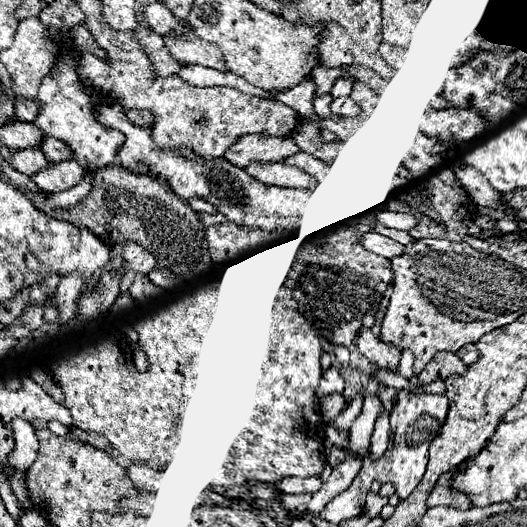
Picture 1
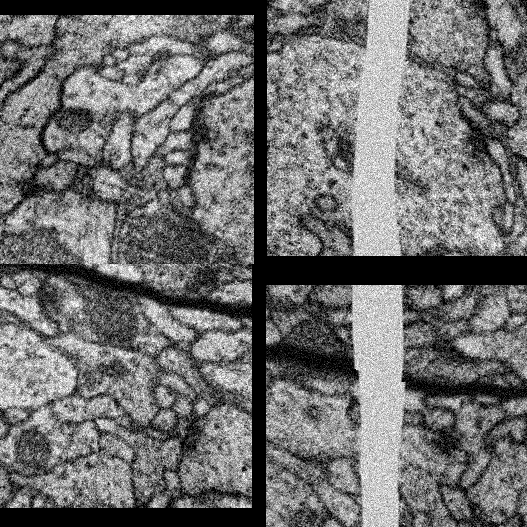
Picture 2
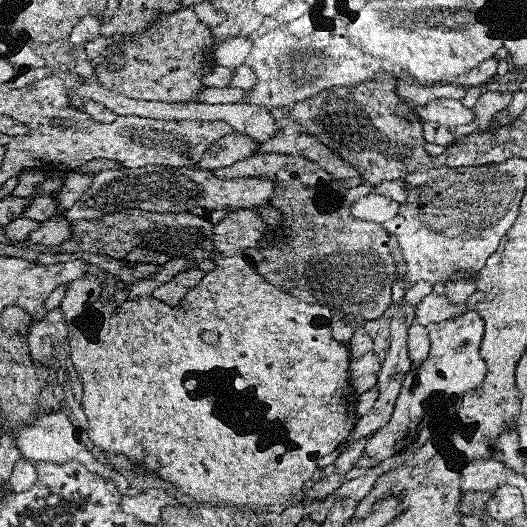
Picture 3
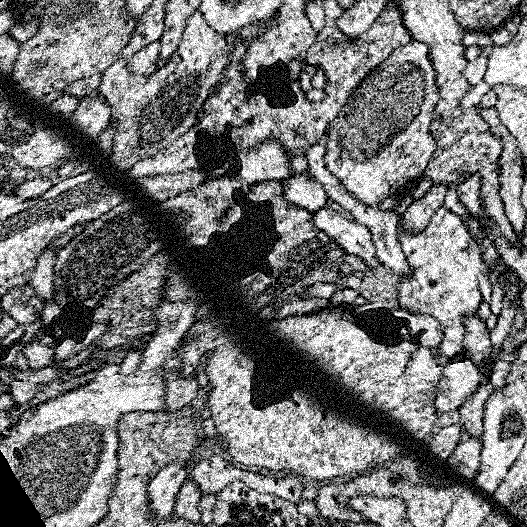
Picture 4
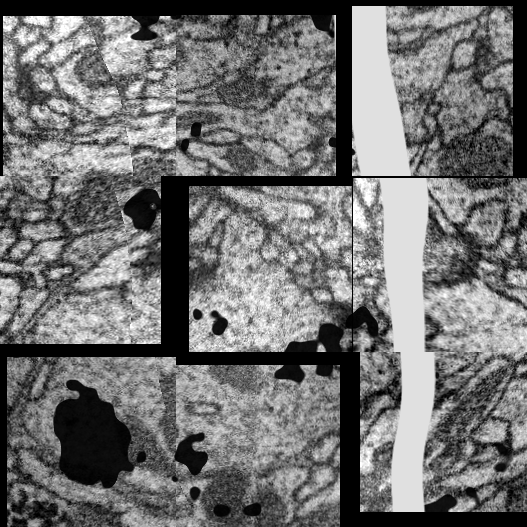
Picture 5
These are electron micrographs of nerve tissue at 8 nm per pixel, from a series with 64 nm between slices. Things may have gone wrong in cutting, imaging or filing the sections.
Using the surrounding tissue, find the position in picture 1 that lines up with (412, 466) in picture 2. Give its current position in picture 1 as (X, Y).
(133, 70)

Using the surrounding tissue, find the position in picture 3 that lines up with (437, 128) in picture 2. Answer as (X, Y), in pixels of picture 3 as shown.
(185, 448)

